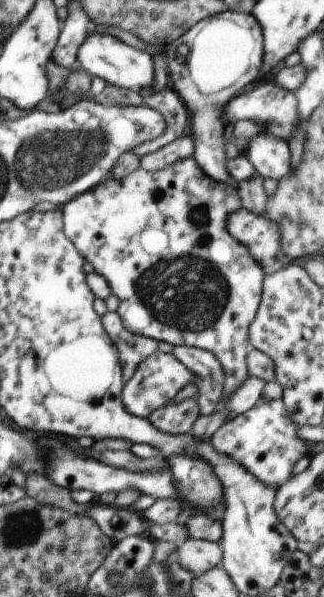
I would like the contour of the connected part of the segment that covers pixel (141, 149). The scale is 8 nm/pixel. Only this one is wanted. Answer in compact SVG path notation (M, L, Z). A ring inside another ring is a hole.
M151 85L142 88L139 93L144 99L144 105L156 109L166 120L166 128L158 138L140 143L132 149L132 152L141 158L180 138L188 126L188 112L180 96L172 89L157 90L155 85Z

